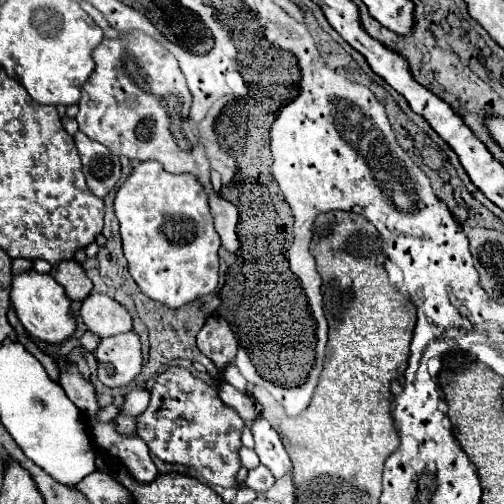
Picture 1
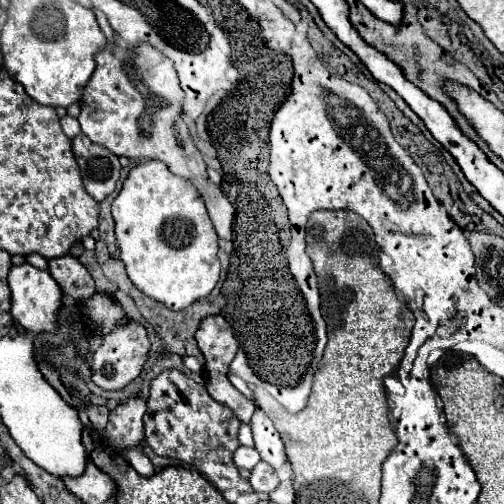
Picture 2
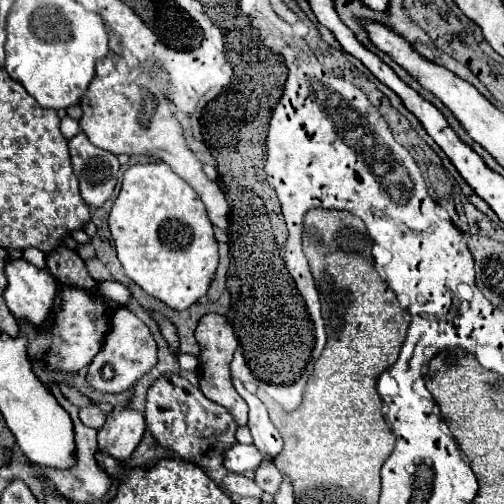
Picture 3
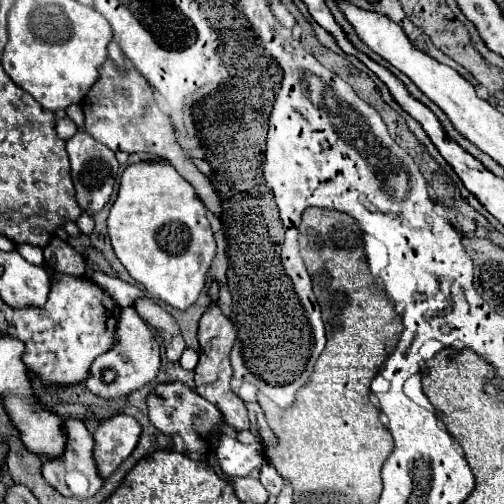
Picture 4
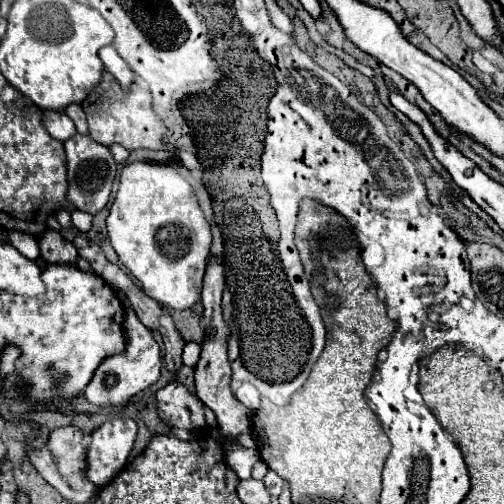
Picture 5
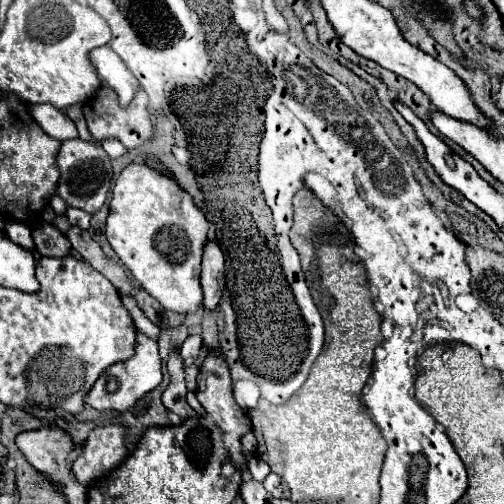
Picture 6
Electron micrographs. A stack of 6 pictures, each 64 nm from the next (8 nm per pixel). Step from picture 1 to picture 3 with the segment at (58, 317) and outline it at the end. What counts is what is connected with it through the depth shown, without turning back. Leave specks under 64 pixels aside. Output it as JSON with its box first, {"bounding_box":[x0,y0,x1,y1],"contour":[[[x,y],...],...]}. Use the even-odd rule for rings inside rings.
{"bounding_box":[4,258,58,326],"contour":[[[22,258],[8,260],[6,278],[8,278],[8,286],[4,292],[4,300],[10,308],[10,312],[16,316],[16,320],[24,320],[28,324],[40,326],[48,318],[50,310],[54,308],[54,298],[58,294],[58,282],[52,278],[52,274],[48,270],[40,270]]]}

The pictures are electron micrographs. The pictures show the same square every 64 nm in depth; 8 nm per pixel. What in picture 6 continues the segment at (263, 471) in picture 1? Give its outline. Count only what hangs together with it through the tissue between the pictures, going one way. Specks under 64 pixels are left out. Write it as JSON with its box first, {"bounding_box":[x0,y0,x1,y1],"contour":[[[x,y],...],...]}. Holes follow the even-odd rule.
{"bounding_box":[264,472,282,498],"contour":[[[270,472],[266,478],[264,478],[264,488],[274,496],[274,498],[280,498],[282,496],[282,480],[278,474]]]}

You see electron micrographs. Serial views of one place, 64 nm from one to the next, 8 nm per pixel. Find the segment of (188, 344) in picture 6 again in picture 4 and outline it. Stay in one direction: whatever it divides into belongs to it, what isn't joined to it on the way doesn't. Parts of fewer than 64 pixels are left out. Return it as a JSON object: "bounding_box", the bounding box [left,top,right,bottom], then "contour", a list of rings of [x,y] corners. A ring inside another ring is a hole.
{"bounding_box":[179,349,199,370],"contour":[[[185,349],[179,360],[180,365],[186,370],[194,370],[199,361],[198,352],[192,349]]]}

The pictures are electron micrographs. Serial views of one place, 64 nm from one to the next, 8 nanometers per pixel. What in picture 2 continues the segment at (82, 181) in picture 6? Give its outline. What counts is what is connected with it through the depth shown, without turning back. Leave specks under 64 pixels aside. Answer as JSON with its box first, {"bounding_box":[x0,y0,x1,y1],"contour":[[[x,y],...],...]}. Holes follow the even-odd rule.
{"bounding_box":[72,134,120,202],"contour":[[[78,134],[72,144],[86,192],[102,202],[110,192],[114,192],[120,178],[118,156],[114,156],[104,146],[90,142],[84,134]]]}

